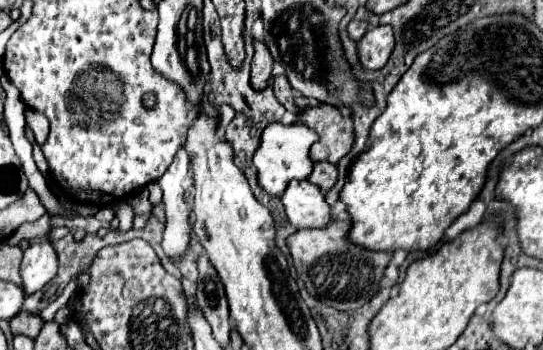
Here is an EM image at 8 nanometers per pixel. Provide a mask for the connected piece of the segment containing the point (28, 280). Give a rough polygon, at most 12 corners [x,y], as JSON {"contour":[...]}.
{"contour":[[46,239],[24,251],[24,293],[40,291],[56,277],[58,259]]}

